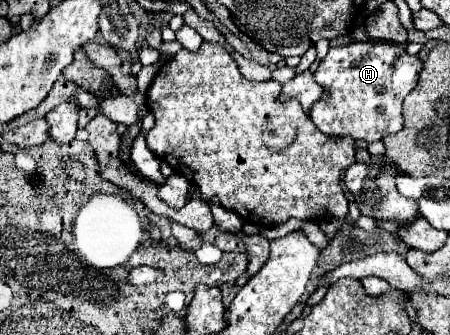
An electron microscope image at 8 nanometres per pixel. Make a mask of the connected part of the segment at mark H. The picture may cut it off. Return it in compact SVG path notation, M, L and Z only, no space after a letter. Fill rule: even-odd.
M356 41L344 47L330 47L314 73L316 81L328 89L328 101L312 107L312 121L326 135L348 135L366 143L398 133L404 123L402 101L416 87L420 69L420 57L408 55L396 43Z

